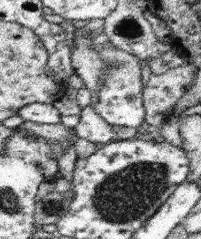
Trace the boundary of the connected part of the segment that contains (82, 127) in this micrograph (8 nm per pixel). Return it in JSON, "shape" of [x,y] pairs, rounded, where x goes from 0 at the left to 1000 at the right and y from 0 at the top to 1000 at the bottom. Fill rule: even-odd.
{"shape":[[[423,444],[393,477],[393,515],[368,536],[383,577],[428,577],[468,603],[537,603],[587,586],[562,527],[478,469],[468,444]]]}

